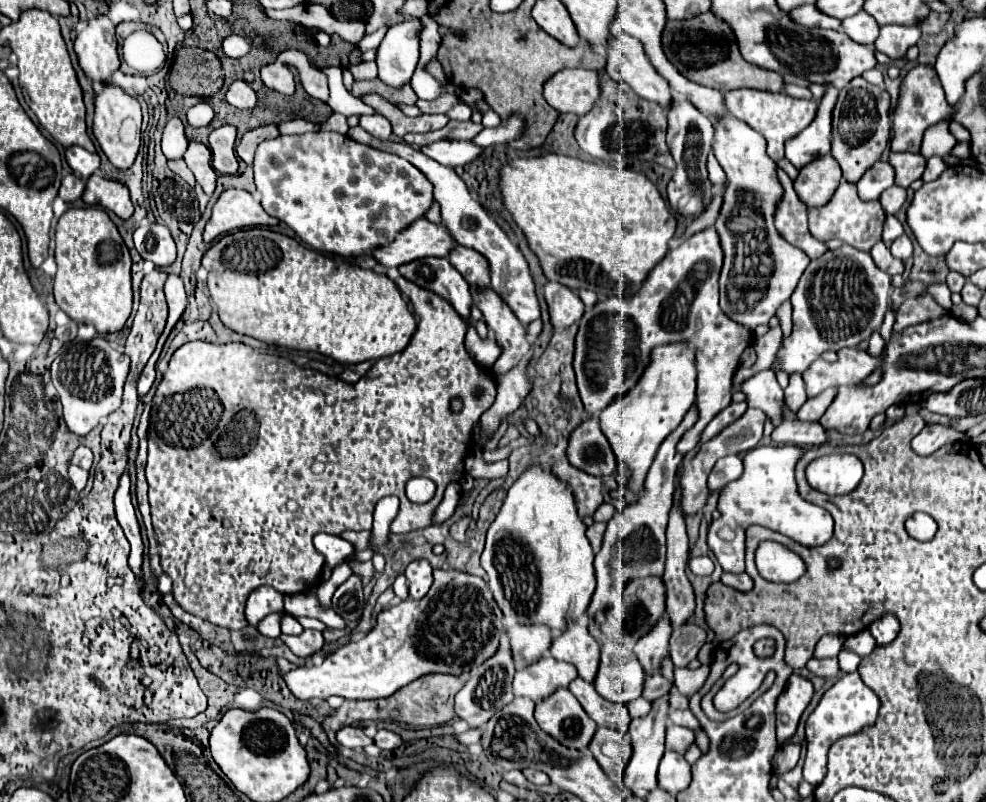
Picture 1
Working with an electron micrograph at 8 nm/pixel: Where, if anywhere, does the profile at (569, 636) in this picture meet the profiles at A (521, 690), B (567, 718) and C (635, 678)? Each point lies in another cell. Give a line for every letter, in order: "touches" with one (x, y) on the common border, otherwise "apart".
A: touches (566, 662)
B: apart
C: touches (596, 672)

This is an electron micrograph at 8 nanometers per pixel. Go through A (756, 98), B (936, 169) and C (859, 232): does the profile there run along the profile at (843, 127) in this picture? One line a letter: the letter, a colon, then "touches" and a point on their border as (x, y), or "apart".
A: apart
B: apart
C: touches (849, 182)

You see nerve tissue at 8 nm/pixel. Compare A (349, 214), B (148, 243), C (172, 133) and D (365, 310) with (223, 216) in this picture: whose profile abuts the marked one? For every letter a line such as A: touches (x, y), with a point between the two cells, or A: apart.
A: touches (266, 211)
B: apart
C: apart
D: touches (238, 229)

